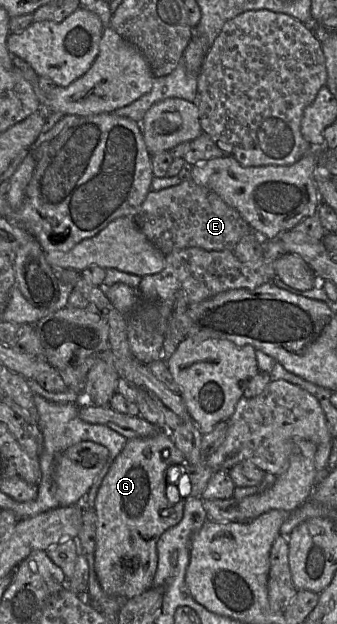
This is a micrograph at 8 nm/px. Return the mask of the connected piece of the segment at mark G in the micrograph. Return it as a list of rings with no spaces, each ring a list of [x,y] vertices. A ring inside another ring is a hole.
[[[160,430],[146,438],[127,439],[122,451],[112,462],[98,489],[93,508],[97,517],[94,568],[101,588],[107,595],[128,600],[152,587],[158,561],[157,541],[162,533],[180,522],[184,513],[185,498],[178,501],[171,494],[168,495],[167,471],[170,472],[170,466],[174,464],[184,463],[185,457],[175,446],[168,430]],[[128,561],[132,563],[131,567],[124,566],[123,563]]]

